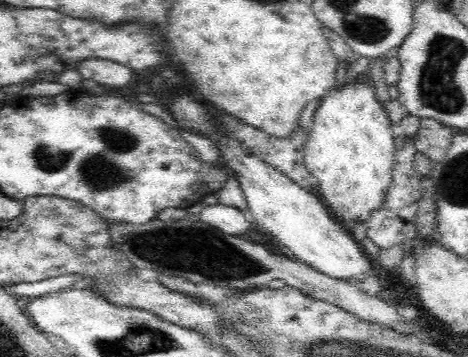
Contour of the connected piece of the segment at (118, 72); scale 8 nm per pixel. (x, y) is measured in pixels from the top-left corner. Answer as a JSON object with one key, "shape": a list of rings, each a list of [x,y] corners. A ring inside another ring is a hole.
{"shape":[[[81,60],[76,65],[76,70],[83,75],[83,79],[93,79],[102,85],[112,87],[124,87],[132,79],[132,71],[128,66],[116,64],[111,60]]]}

